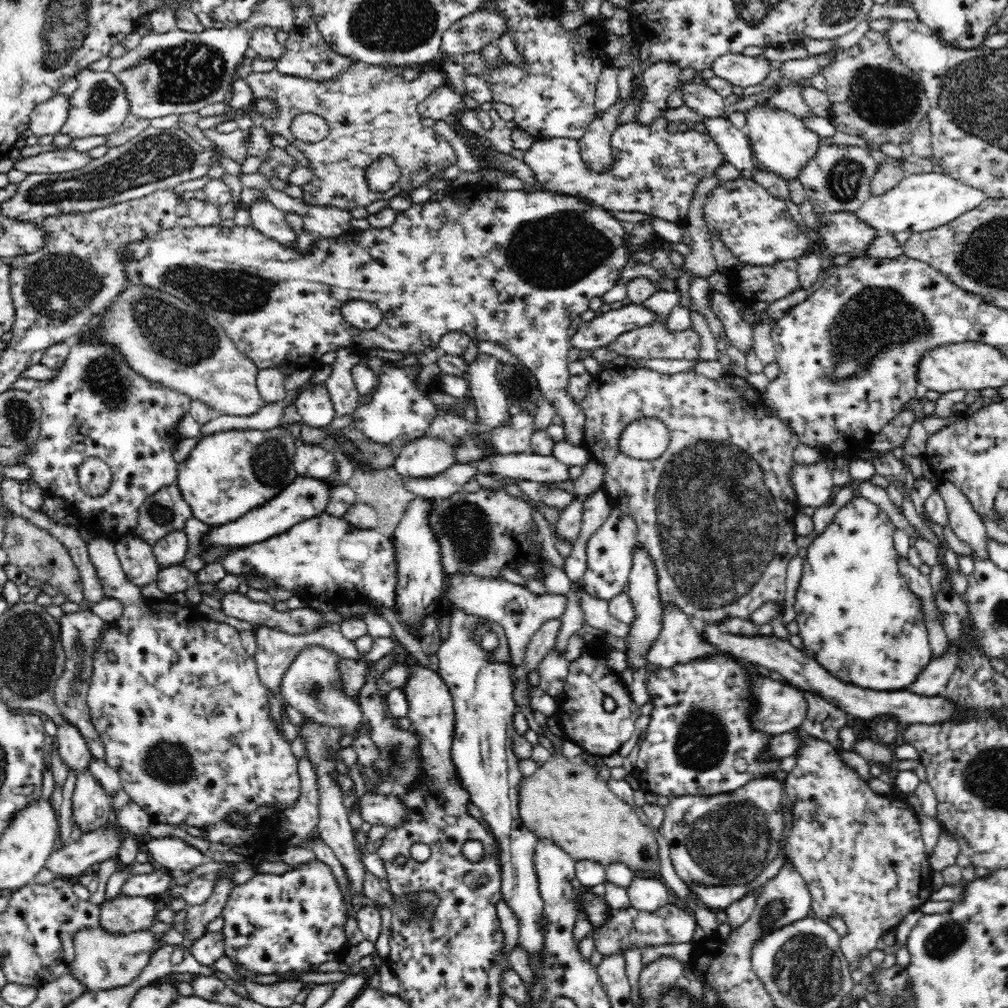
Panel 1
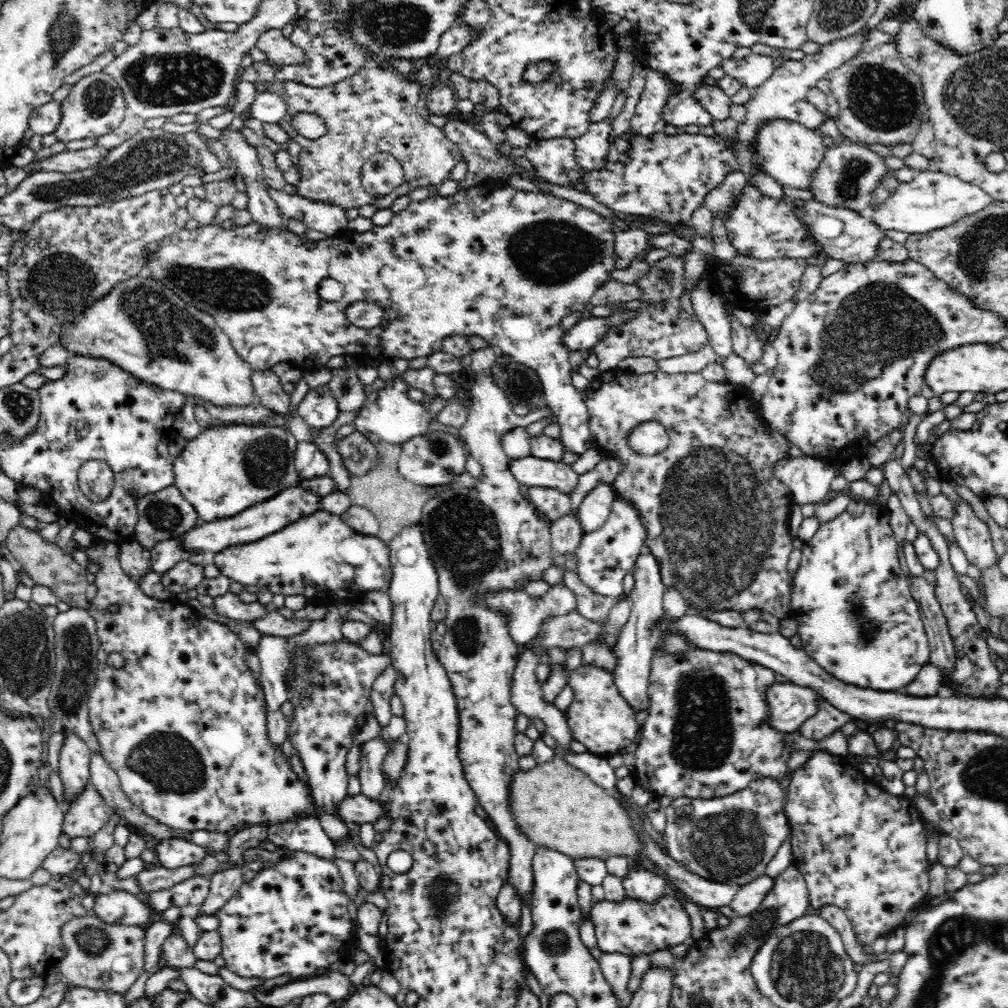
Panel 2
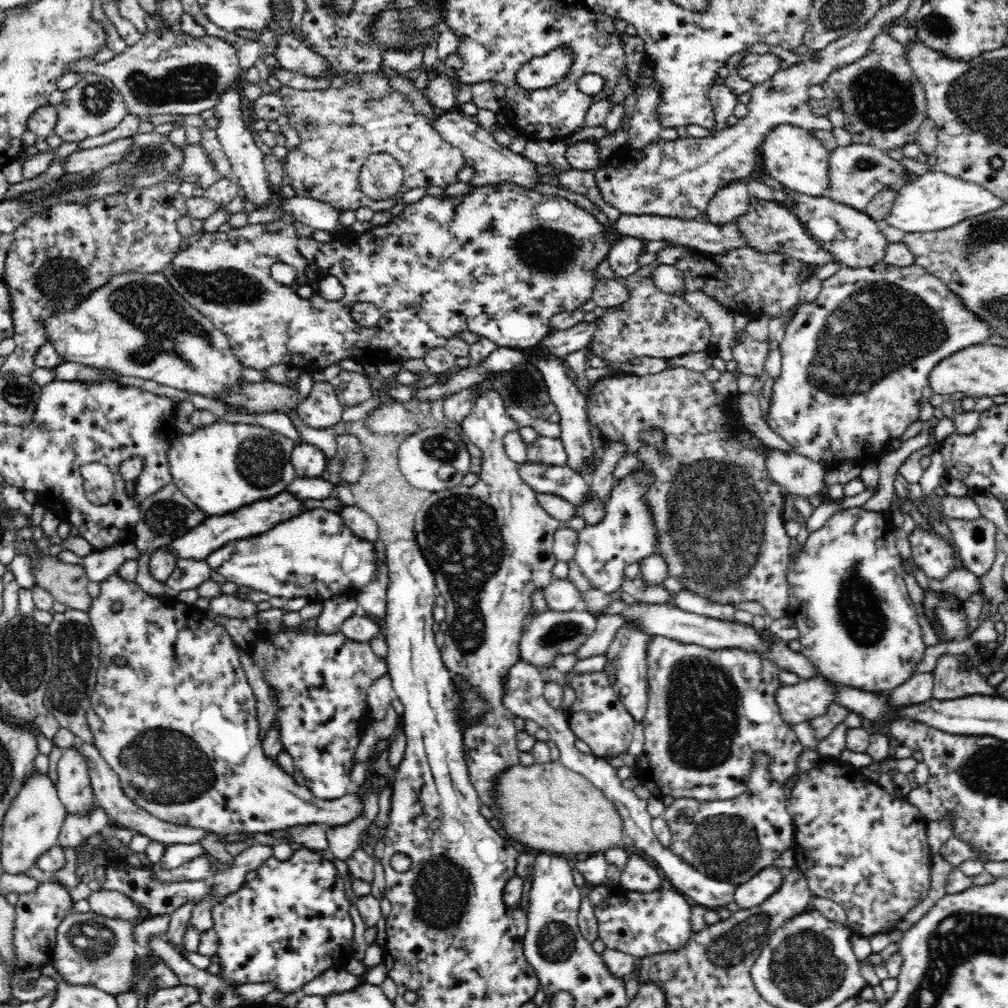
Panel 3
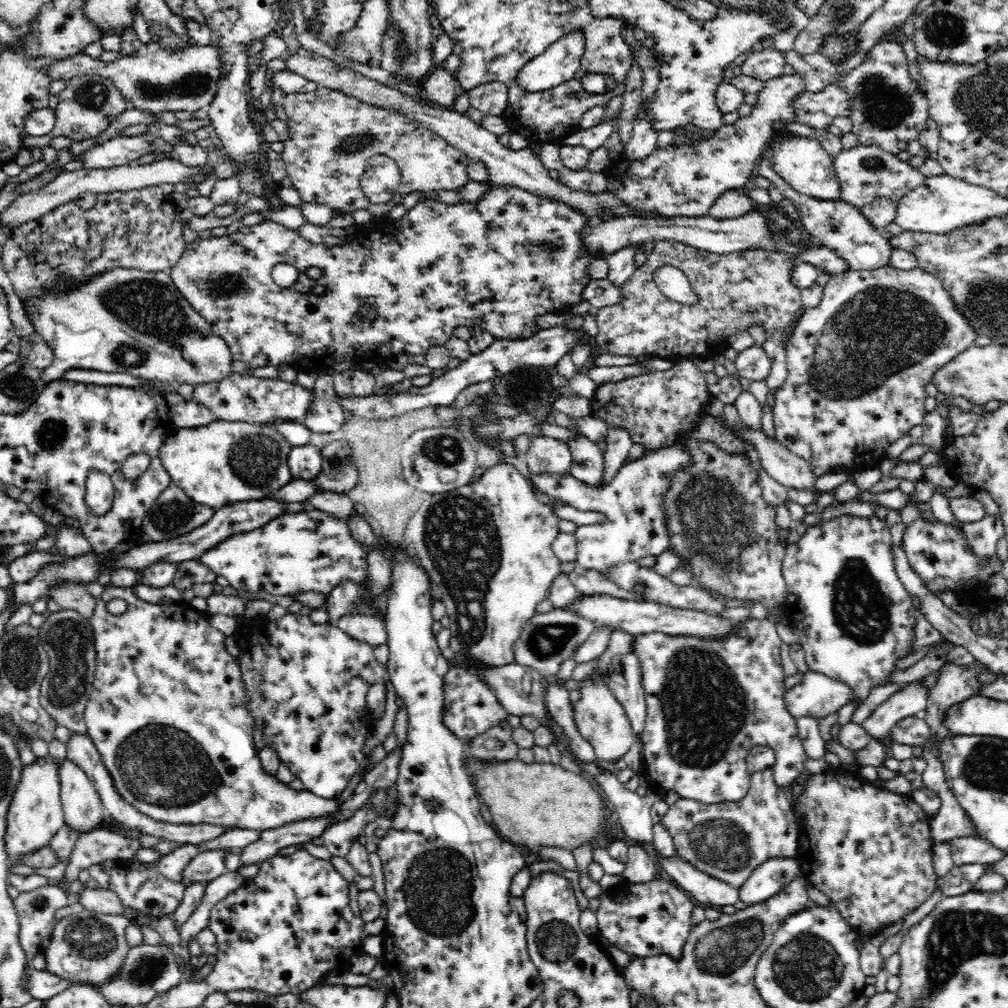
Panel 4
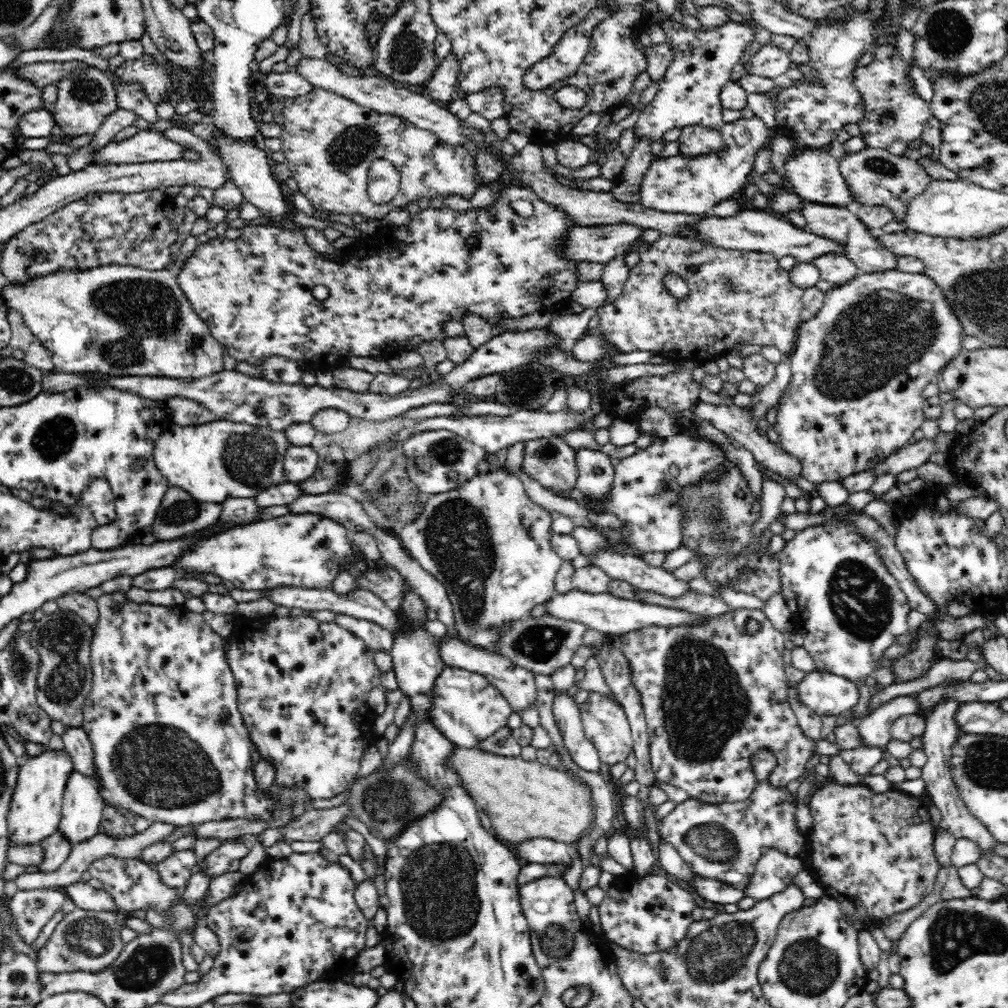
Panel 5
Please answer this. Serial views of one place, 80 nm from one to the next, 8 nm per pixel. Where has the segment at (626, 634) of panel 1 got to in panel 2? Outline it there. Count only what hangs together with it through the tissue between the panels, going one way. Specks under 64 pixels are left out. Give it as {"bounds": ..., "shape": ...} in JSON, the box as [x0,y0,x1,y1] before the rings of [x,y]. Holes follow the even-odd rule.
{"bounds":[563,570,616,626],"shape":[[[576,570],[563,572],[563,584],[574,593],[576,610],[584,618],[588,618],[600,626],[604,626],[608,622],[608,615],[616,602],[616,598],[596,594],[582,583]]]}

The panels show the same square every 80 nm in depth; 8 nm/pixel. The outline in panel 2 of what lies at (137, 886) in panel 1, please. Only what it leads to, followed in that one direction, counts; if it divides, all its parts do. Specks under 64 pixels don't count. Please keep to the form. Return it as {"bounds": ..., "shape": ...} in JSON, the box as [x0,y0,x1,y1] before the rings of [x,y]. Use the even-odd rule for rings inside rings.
{"bounds":[134,864,196,894],"shape":[[[156,864],[154,869],[144,869],[134,877],[138,881],[140,894],[146,894],[172,888],[178,882],[196,876],[194,872],[196,872],[196,865],[181,866],[170,870]]]}

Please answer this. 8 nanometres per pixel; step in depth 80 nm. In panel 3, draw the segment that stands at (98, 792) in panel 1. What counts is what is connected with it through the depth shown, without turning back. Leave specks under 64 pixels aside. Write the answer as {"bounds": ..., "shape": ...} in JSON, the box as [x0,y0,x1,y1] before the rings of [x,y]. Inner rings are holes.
{"bounds":[58,802,112,847],"shape":[[[94,802],[94,806],[88,812],[67,813],[59,834],[58,844],[62,847],[78,846],[82,840],[96,835],[110,822],[112,821],[109,816],[97,802]]]}

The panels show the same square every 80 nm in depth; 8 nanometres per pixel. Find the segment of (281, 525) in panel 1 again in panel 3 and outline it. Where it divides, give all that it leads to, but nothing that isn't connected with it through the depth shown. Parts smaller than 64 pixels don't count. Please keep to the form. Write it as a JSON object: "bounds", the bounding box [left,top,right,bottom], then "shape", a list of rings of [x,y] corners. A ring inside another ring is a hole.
{"bounds":[169,490,308,560],"shape":[[[286,490],[269,499],[243,506],[242,509],[235,510],[234,513],[216,516],[216,518],[208,517],[206,520],[202,520],[198,526],[191,528],[180,538],[169,543],[169,549],[180,559],[194,558],[202,560],[202,558],[207,558],[212,551],[218,550],[229,542],[264,534],[264,532],[270,530],[272,527],[298,516],[300,513],[308,510],[304,504],[305,501],[306,499],[298,498]]]}

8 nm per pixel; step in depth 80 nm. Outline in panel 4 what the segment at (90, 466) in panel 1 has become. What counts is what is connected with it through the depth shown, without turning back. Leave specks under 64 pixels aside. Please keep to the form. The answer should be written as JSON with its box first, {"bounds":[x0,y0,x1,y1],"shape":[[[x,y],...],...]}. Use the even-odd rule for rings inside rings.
{"bounds":[85,468,117,517],"shape":[[[92,468],[85,473],[87,507],[102,517],[116,507],[117,493],[109,474]]]}

